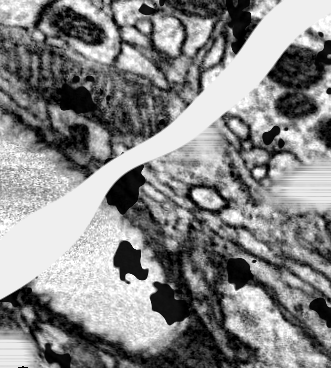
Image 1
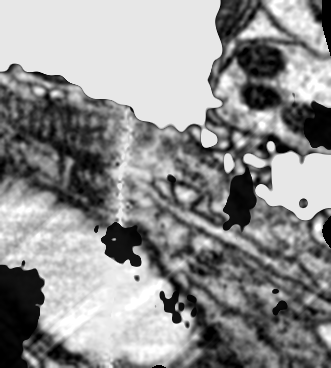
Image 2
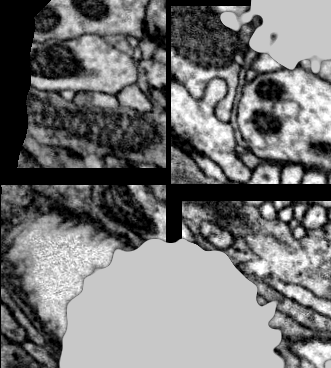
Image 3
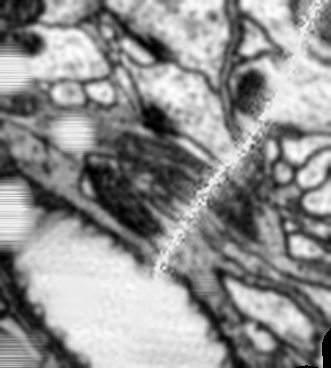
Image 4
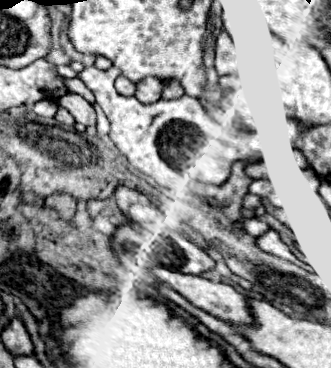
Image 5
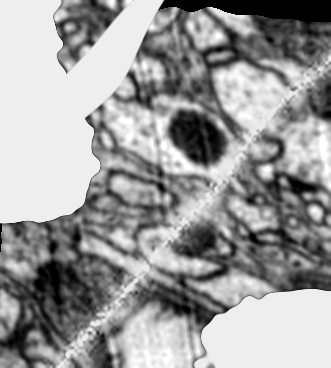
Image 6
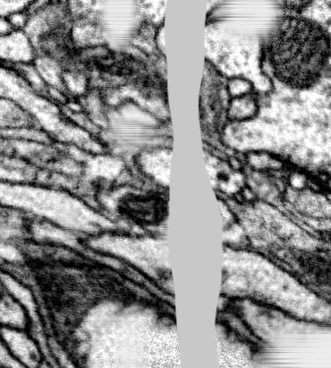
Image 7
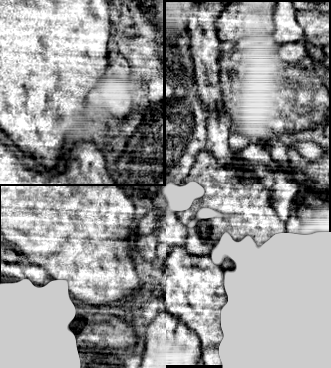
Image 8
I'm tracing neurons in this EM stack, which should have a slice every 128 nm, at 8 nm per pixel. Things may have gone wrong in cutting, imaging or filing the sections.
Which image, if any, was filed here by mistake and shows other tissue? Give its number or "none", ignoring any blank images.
8

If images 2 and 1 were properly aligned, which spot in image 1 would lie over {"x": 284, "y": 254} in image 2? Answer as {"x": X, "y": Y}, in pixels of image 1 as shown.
{"x": 290, "y": 255}

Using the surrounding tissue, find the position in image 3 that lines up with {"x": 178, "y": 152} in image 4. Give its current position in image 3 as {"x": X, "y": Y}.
{"x": 197, "y": 169}

